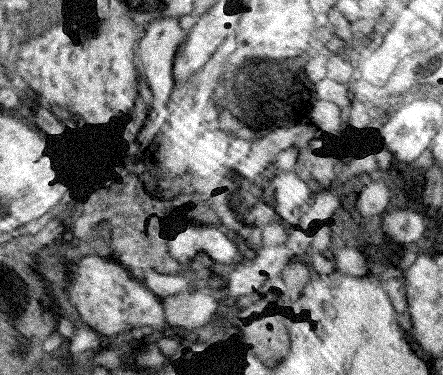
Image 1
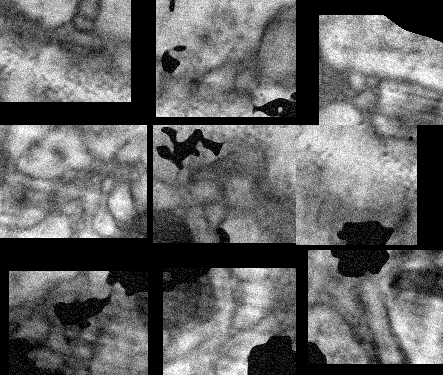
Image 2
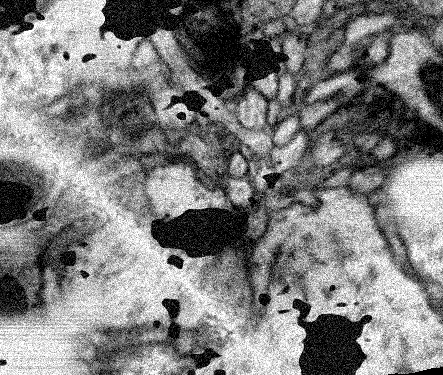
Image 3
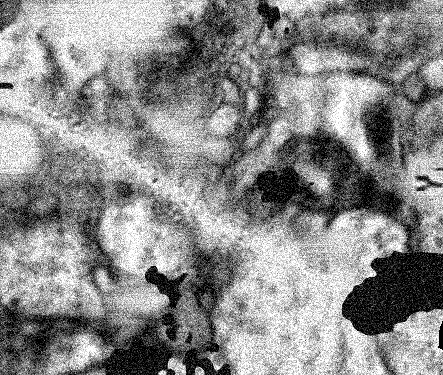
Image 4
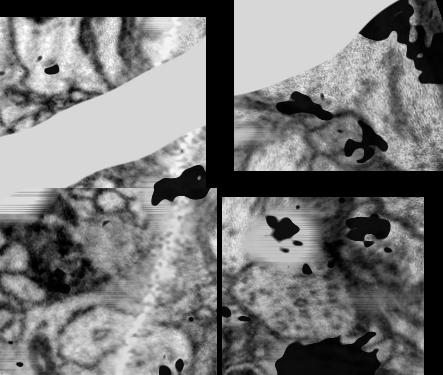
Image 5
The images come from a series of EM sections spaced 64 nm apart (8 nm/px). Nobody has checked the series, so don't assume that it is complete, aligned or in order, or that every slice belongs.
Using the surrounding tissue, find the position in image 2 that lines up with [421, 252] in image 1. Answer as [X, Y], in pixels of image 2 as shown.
[51, 30]

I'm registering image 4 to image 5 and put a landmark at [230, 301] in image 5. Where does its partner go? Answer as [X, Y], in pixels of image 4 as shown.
[61, 203]

